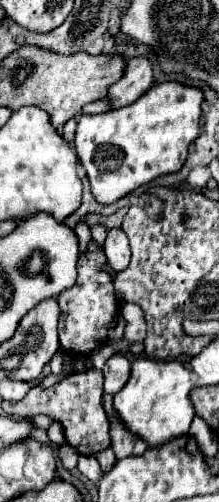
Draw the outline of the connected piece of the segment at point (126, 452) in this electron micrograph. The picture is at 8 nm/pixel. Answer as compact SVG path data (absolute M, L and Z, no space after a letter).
M104 394L104 400L102 400L102 406L110 418L110 436L112 436L112 450L116 454L116 458L126 458L126 456L140 456L146 452L146 442L132 436L118 420L114 420L114 412L110 410L112 408L112 396L110 394Z

